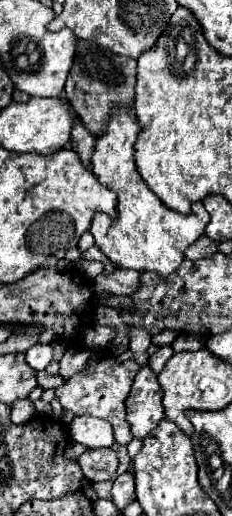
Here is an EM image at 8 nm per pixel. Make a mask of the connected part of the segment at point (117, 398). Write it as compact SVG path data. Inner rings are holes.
M102 354L98 366L94 368L92 374L74 374L70 380L66 380L64 386L56 388L56 398L60 400L64 410L74 412L74 416L82 416L82 414L90 414L90 416L98 416L104 418L112 424L114 428L114 438L118 444L128 444L132 440L132 432L130 432L130 424L126 422L126 398L130 394L134 376L138 374L140 366L136 362L114 362L114 356L110 354Z

